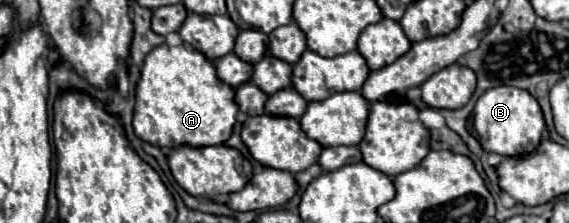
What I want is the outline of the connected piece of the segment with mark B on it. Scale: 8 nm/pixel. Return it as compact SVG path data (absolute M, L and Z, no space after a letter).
M501 85L487 89L479 97L469 125L475 129L475 135L479 137L479 143L483 145L485 151L517 157L517 155L529 155L531 151L537 149L541 133L545 129L545 119L539 101L529 91Z

